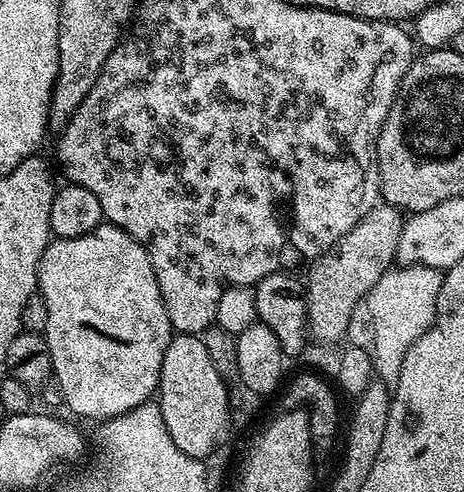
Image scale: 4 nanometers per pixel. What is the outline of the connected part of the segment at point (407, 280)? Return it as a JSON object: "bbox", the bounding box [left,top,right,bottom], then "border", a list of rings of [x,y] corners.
{"bbox":[365,263,444,385],"border":[[[416,263],[412,267],[395,265],[382,275],[367,294],[365,302],[373,313],[375,374],[382,382],[394,385],[399,380],[405,353],[409,353],[417,337],[431,328],[437,313],[437,297],[441,293],[443,276],[444,272]]]}

